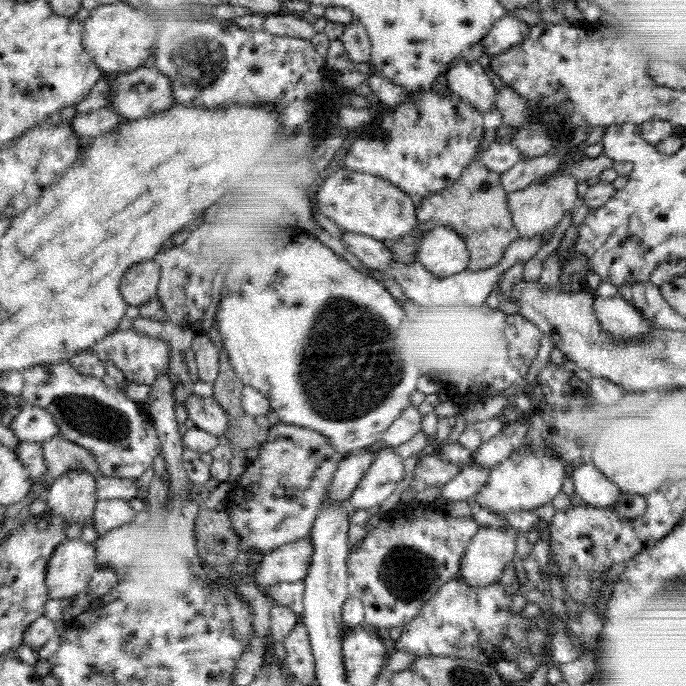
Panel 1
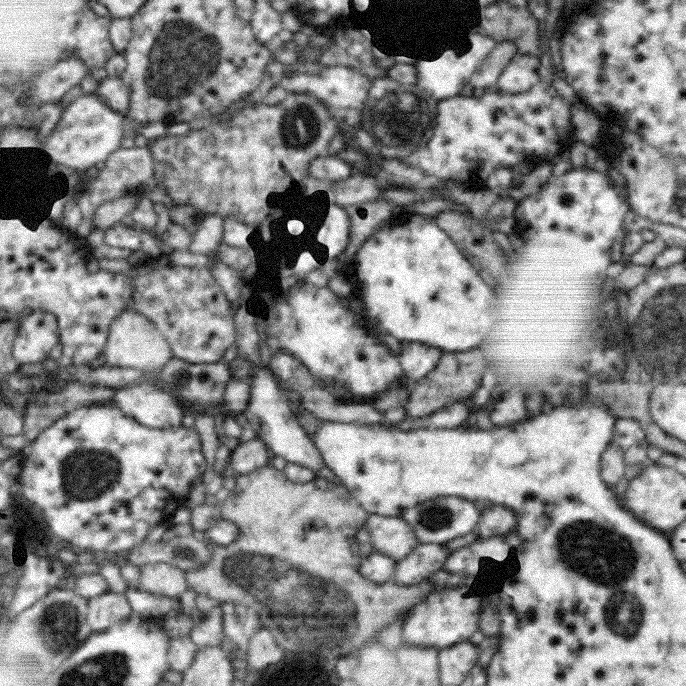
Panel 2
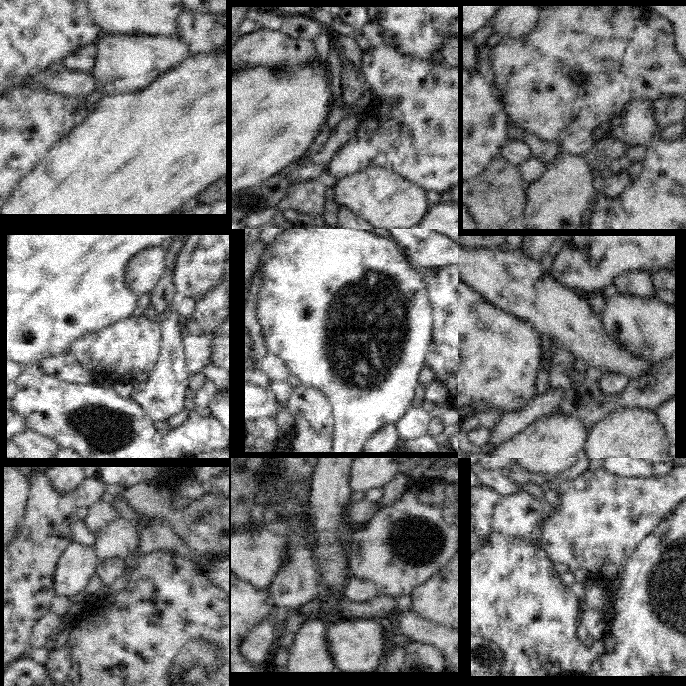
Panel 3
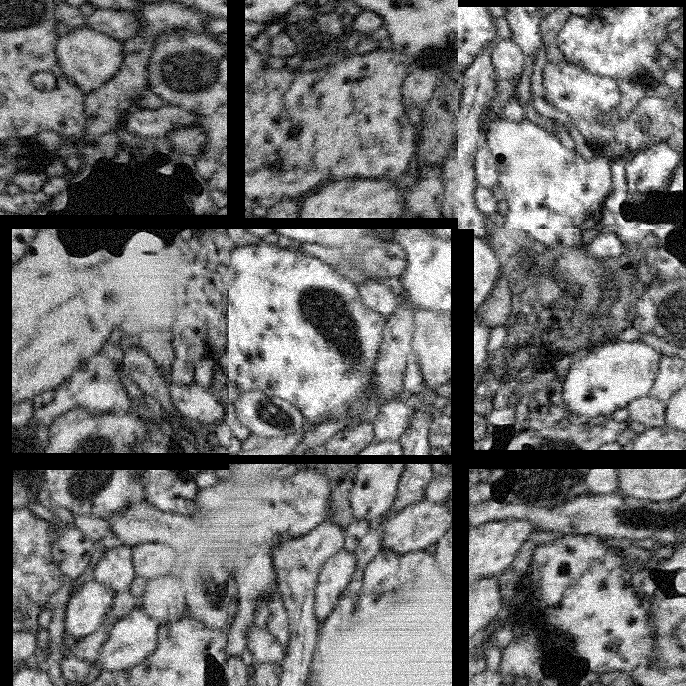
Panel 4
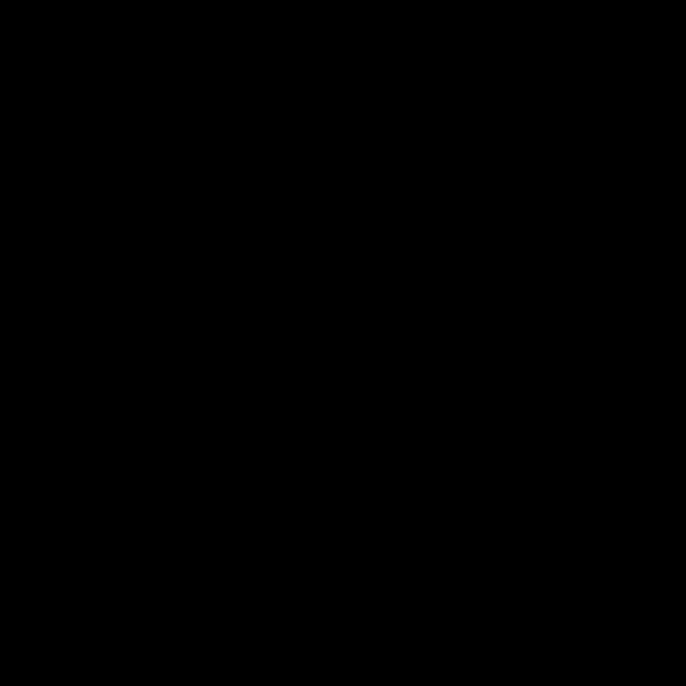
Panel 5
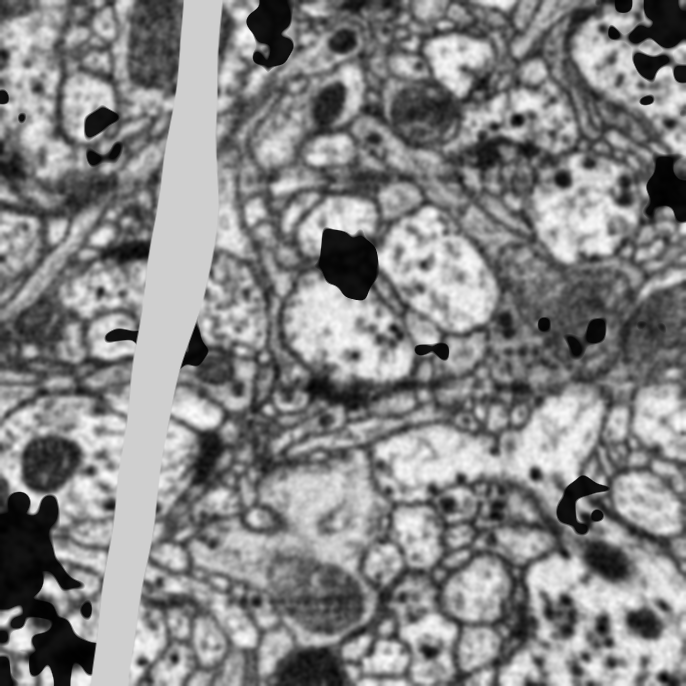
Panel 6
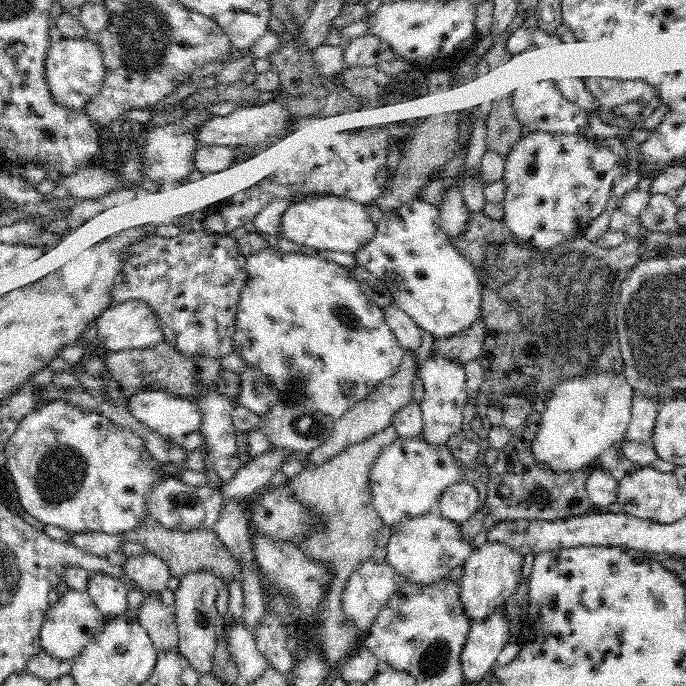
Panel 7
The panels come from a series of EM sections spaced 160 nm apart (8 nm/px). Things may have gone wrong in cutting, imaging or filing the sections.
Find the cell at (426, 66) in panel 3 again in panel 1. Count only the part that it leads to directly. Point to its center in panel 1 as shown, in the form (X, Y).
(424, 150)

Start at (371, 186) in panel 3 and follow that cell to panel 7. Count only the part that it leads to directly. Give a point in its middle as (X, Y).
(326, 223)

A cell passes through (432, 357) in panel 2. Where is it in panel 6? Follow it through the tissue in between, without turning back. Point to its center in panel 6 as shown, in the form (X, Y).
(427, 338)

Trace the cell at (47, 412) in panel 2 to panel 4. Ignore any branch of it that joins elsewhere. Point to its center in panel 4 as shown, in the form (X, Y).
(162, 347)

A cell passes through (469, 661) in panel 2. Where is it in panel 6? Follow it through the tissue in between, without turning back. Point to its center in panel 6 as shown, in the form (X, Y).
(479, 647)

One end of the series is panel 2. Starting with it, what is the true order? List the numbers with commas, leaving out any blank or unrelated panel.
2, 6, 7, 4, 1, 3

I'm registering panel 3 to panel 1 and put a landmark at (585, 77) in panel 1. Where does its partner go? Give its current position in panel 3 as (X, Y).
(594, 62)

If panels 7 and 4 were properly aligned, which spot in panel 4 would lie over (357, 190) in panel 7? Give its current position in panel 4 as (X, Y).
(372, 171)

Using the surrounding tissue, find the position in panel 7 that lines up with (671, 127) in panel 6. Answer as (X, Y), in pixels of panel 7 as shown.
(663, 124)

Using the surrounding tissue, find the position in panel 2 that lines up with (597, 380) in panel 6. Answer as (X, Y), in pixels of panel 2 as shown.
(611, 373)

